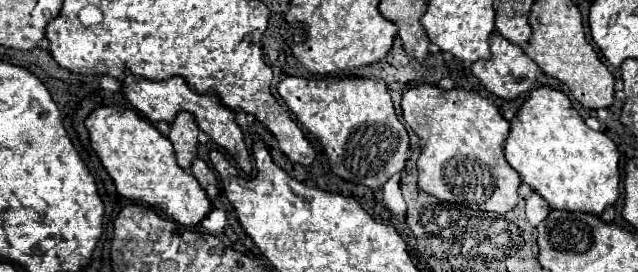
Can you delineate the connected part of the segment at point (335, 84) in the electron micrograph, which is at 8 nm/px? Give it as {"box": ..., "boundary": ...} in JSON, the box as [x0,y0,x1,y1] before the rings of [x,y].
{"box":[277,77,409,189],"boundary":[[[285,77],[277,91],[285,105],[295,113],[297,121],[319,141],[323,151],[327,153],[329,167],[335,175],[345,181],[361,183],[371,189],[383,187],[387,179],[399,173],[407,161],[409,149],[409,135],[403,123],[397,119],[391,95],[387,93],[385,81],[381,79],[367,79],[367,77],[327,77],[327,79],[305,79],[305,77]]]}

